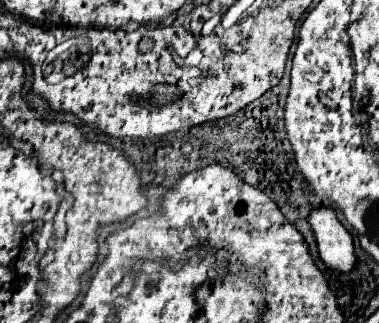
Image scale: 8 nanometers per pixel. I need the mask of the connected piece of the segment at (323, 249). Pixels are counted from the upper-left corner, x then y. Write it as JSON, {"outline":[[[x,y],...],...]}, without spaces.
{"outline":[[[321,206],[311,210],[309,224],[317,240],[317,250],[325,266],[351,272],[355,268],[355,252],[353,252],[353,238],[337,220],[337,214],[329,206]]]}

